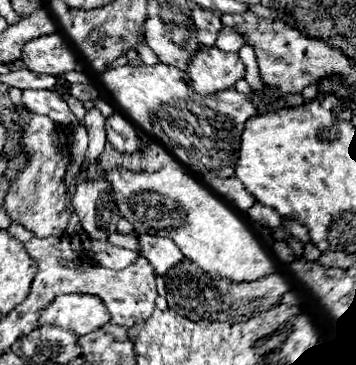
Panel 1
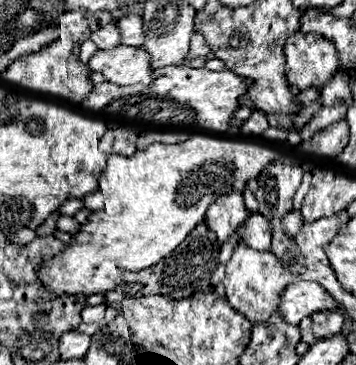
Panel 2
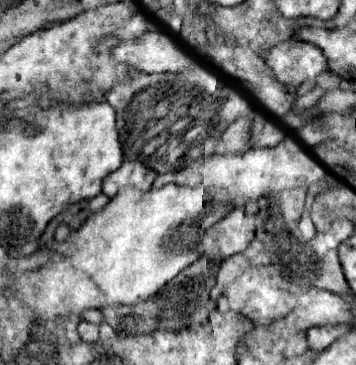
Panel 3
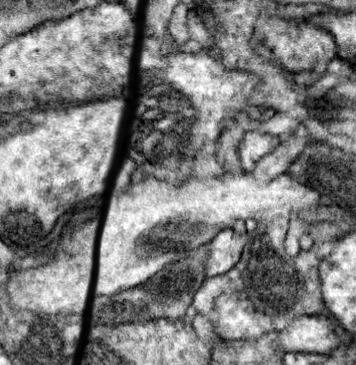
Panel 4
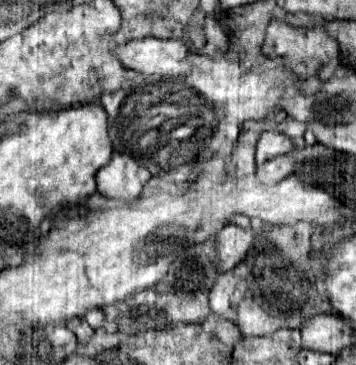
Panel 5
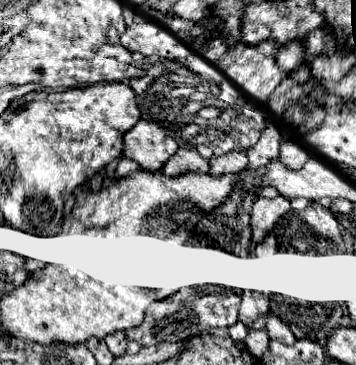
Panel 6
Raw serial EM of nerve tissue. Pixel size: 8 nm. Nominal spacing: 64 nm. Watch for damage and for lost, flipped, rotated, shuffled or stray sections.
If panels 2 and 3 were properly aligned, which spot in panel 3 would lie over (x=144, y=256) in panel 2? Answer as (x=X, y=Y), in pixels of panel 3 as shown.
(x=136, y=285)

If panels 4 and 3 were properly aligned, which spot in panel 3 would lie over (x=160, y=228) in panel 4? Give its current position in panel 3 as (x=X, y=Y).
(x=173, y=230)

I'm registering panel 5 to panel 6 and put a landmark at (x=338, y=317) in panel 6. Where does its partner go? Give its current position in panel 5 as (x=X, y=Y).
(x=316, y=302)

